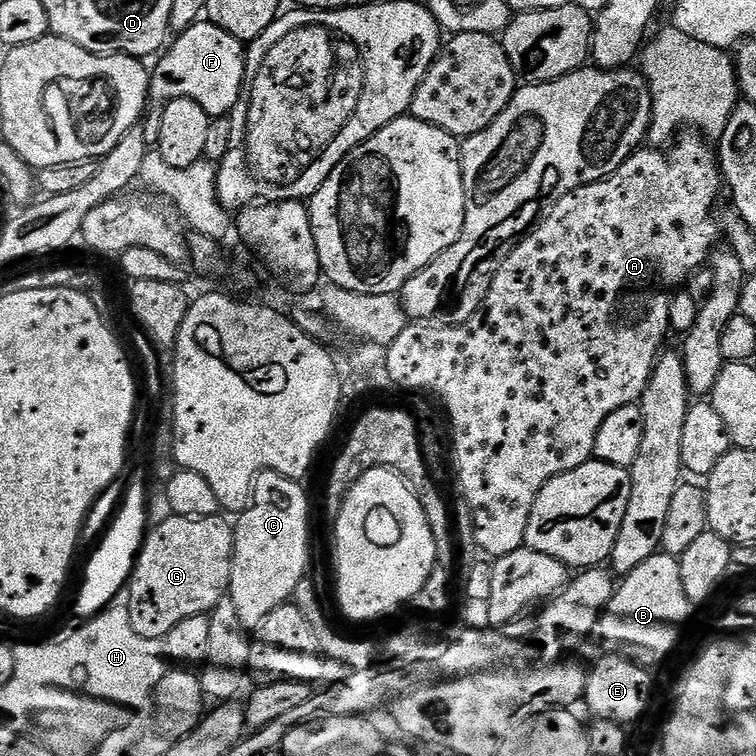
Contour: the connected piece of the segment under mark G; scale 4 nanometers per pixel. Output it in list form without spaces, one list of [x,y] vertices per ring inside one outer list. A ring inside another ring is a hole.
[[[223,515],[214,516],[177,516],[167,517],[156,529],[154,527],[145,535],[140,547],[139,556],[132,568],[131,579],[126,590],[130,594],[130,626],[134,626],[134,634],[142,634],[142,638],[163,640],[164,635],[178,622],[186,618],[203,616],[211,613],[219,600],[225,599],[230,582],[230,566],[232,565],[233,525],[223,520]]]

